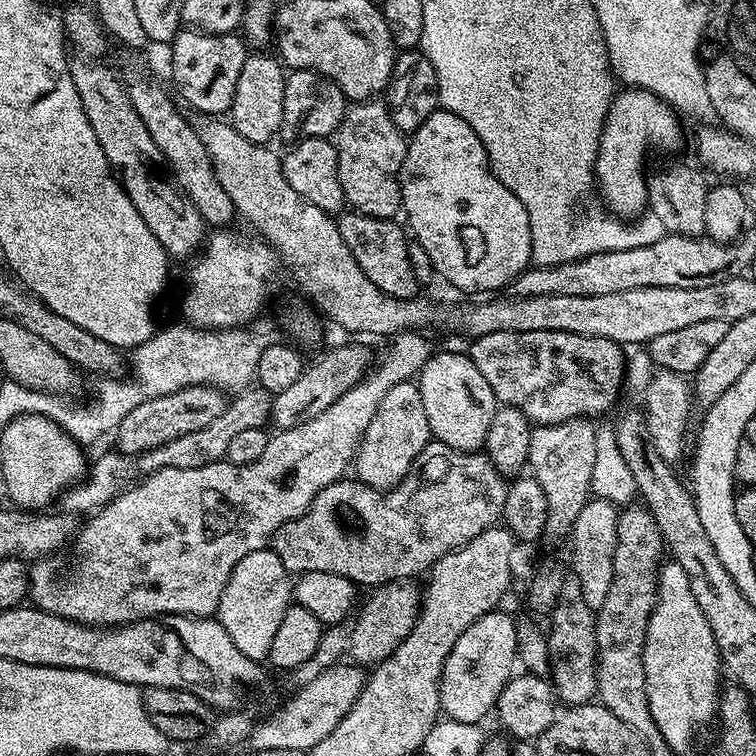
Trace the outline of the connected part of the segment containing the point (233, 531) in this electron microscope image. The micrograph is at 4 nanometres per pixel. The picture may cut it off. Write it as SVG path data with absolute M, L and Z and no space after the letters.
M419 331L399 332L398 335L391 337L388 353L381 362L366 376L355 384L334 406L326 406L318 418L310 418L310 422L302 422L302 426L294 426L277 431L269 435L266 450L262 450L262 455L254 462L249 464L232 464L228 459L216 460L213 464L206 466L197 466L194 469L162 469L158 470L152 476L141 480L139 484L133 485L128 491L114 498L110 504L105 505L100 511L87 517L88 525L81 527L75 533L71 541L70 549L72 552L65 551L63 554L53 554L47 558L41 558L31 565L31 591L30 600L35 607L41 612L49 612L58 618L66 618L74 621L75 624L87 624L89 626L119 626L121 624L131 624L134 620L151 620L153 618L163 617L165 614L175 614L178 616L190 616L193 618L212 618L217 615L219 600L223 596L223 590L227 586L231 572L238 562L250 554L252 551L262 551L269 547L270 541L276 535L276 531L286 522L301 516L314 502L314 498L326 486L330 486L334 481L341 479L344 472L349 471L350 465L355 461L357 451L360 447L360 441L363 440L374 414L378 410L378 402L386 398L386 390L393 386L398 386L398 382L412 380L421 370L422 366L429 360L434 351L434 345L427 340L427 335Z

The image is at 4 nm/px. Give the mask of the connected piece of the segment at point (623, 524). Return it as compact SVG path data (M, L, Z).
M628 506L616 518L616 545L614 546L614 578L610 582L610 594L606 594L606 602L596 612L596 690L599 703L605 704L626 726L630 726L641 734L653 731L652 715L648 709L646 698L646 682L642 654L646 626L650 614L656 605L656 584L660 581L662 561L666 556L666 545L660 537L658 526L652 513L643 506Z

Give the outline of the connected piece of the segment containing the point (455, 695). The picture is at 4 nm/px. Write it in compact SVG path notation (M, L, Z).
M493 610L474 621L470 627L459 636L454 644L454 649L447 656L443 666L443 674L440 678L440 704L441 711L452 720L460 723L477 725L482 718L493 711L496 700L502 689L508 684L513 675L513 666L516 666L517 632L515 617L501 610Z

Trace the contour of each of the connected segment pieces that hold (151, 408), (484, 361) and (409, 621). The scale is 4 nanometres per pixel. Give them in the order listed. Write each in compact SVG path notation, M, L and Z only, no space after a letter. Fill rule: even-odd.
M192 386L165 396L152 397L135 406L134 410L126 414L126 418L114 431L115 447L126 455L139 455L142 452L154 450L156 447L166 446L184 434L191 434L209 426L226 407L225 393L214 388Z
M530 330L532 336L486 334L470 349L474 366L490 382L497 401L522 410L533 425L561 424L567 420L597 418L621 399L626 352L606 337Z
M397 582L394 584L381 584L375 589L376 592L359 609L358 615L351 621L352 632L347 633L346 648L357 660L355 663L375 666L381 664L392 651L401 644L414 630L416 619L420 617L420 606L422 603L421 593L416 592L415 583ZM357 619L357 620L356 620ZM356 620L356 621L355 621ZM360 663L360 664L359 664Z

